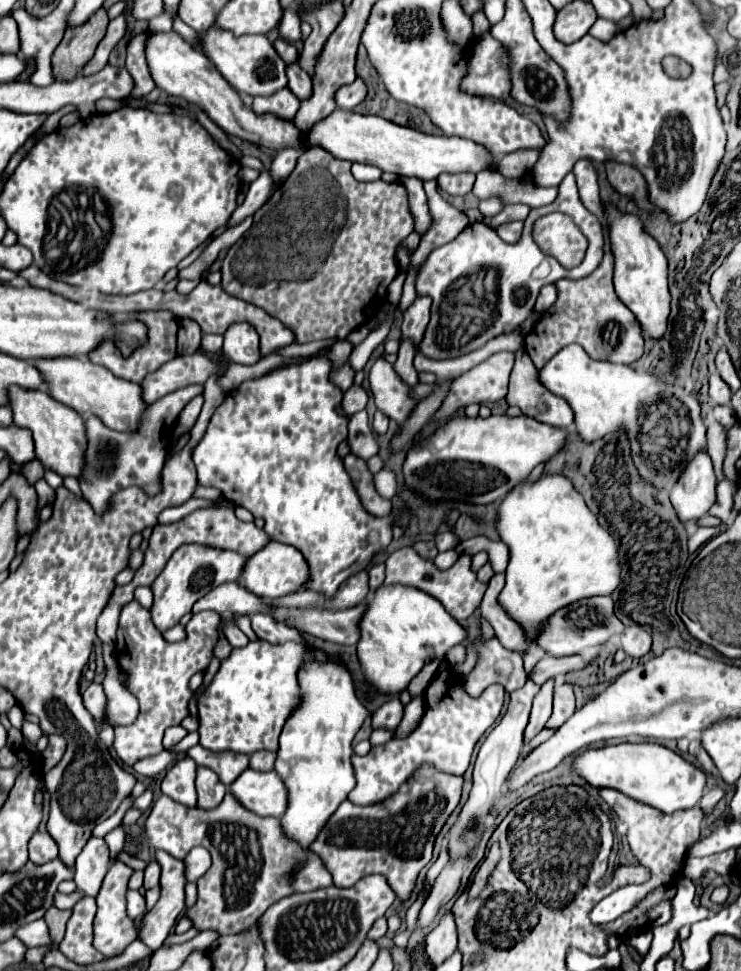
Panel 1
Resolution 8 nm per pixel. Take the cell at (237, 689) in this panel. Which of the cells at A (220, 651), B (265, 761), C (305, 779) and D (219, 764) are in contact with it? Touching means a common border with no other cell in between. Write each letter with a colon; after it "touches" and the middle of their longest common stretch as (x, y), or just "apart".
A: touches (227, 656)
B: touches (262, 750)
C: touches (300, 692)
D: touches (223, 750)

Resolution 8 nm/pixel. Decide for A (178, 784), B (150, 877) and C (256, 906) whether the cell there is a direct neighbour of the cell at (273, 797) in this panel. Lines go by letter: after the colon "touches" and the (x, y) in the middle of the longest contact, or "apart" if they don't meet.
A: apart
B: apart
C: touches (247, 808)

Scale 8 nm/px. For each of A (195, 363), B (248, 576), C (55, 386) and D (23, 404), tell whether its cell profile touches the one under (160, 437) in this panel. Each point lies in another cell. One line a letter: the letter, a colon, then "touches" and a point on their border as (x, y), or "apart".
A: touches (174, 392)
B: apart
C: touches (115, 429)
D: touches (85, 447)

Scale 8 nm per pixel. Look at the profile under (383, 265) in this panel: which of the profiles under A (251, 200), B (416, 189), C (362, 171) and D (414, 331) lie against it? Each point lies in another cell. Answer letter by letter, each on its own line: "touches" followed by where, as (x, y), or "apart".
A: touches (263, 203)
B: touches (408, 204)
C: touches (360, 180)
D: apart

